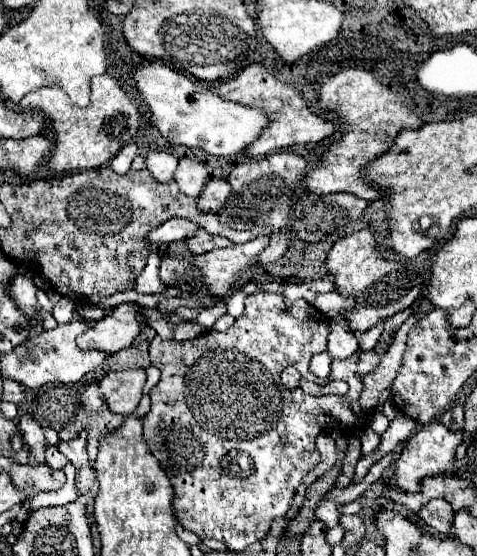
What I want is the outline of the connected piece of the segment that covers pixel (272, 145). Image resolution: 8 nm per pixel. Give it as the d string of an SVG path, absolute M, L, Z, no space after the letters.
M260 63L248 65L246 69L242 69L238 73L238 77L224 81L220 87L216 87L214 93L220 93L222 97L228 97L230 101L242 101L244 105L258 107L270 117L270 121L272 121L270 127L266 127L262 131L262 135L246 151L252 157L270 155L270 153L276 153L280 149L286 149L286 147L298 145L298 143L318 143L326 137L332 137L334 131L338 129L336 121L330 121L330 119L322 117L320 113L314 113L312 109L308 109L306 99L292 85L276 79L272 69L264 67Z

